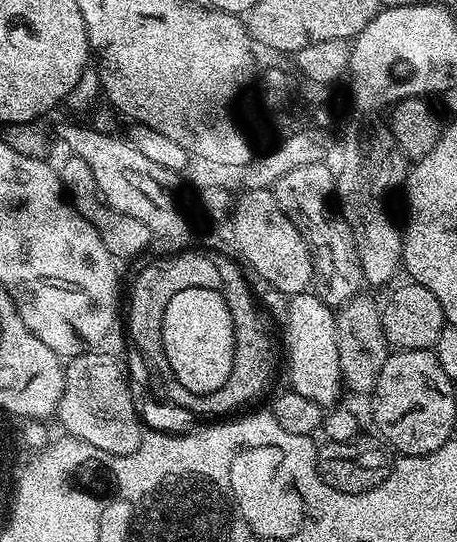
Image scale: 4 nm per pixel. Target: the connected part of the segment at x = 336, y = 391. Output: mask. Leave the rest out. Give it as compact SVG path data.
M312 291L293 293L287 301L284 341L288 344L288 377L292 380L290 389L323 407L335 406L342 392L336 334L337 314L333 306L326 304Z

